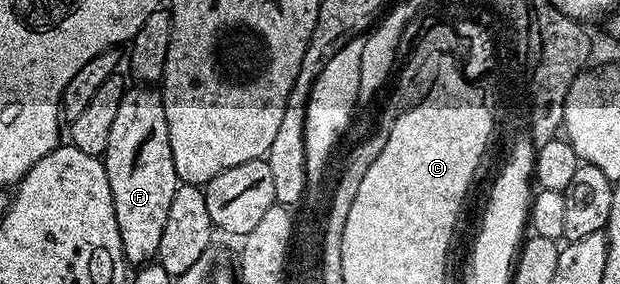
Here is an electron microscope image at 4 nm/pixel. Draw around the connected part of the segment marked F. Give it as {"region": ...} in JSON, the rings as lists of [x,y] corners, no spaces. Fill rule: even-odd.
{"region":[[[130,88],[122,95],[120,109],[116,111],[108,132],[104,161],[126,261],[130,264],[149,263],[160,248],[164,220],[168,220],[168,207],[172,205],[172,196],[176,196],[180,185],[176,164],[172,160],[168,120],[157,89]]]}

